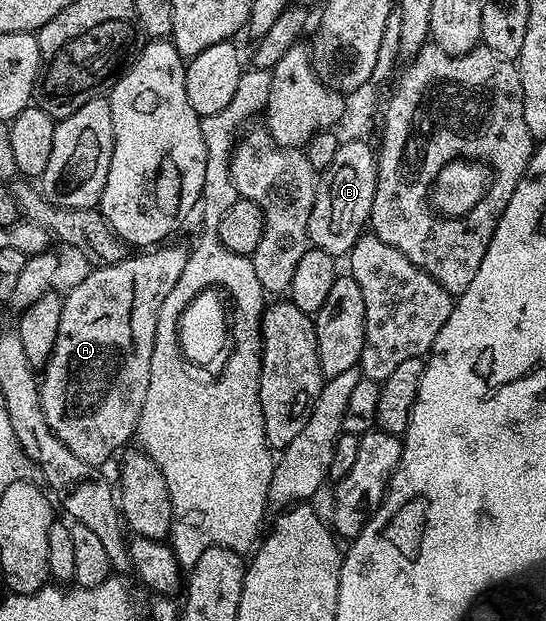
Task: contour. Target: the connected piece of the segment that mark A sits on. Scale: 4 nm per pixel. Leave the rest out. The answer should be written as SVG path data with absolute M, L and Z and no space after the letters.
M159 244L131 253L114 266L99 265L71 288L70 295L67 293L63 297L56 344L41 371L38 395L52 433L90 466L101 467L102 462L127 445L125 442L129 438L135 437L144 396L148 396L158 313L164 304L164 296L176 288L188 253L187 247L170 245Z

